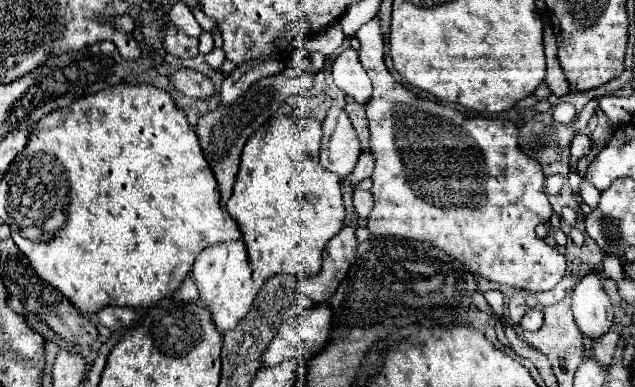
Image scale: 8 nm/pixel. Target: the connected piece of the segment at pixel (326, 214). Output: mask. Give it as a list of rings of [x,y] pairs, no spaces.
[[[294,116],[276,118],[276,122],[260,126],[260,130],[256,130],[254,136],[248,138],[242,150],[240,170],[234,182],[232,198],[226,202],[226,210],[238,222],[242,238],[236,242],[220,242],[216,246],[204,248],[192,266],[192,278],[200,290],[200,300],[204,300],[208,310],[212,312],[218,330],[226,332],[246,316],[254,296],[270,276],[286,272],[298,278],[308,278],[320,272],[322,250],[330,242],[330,238],[340,232],[346,218],[340,178],[338,174],[328,172],[318,162],[320,138],[322,128],[316,118]]]

